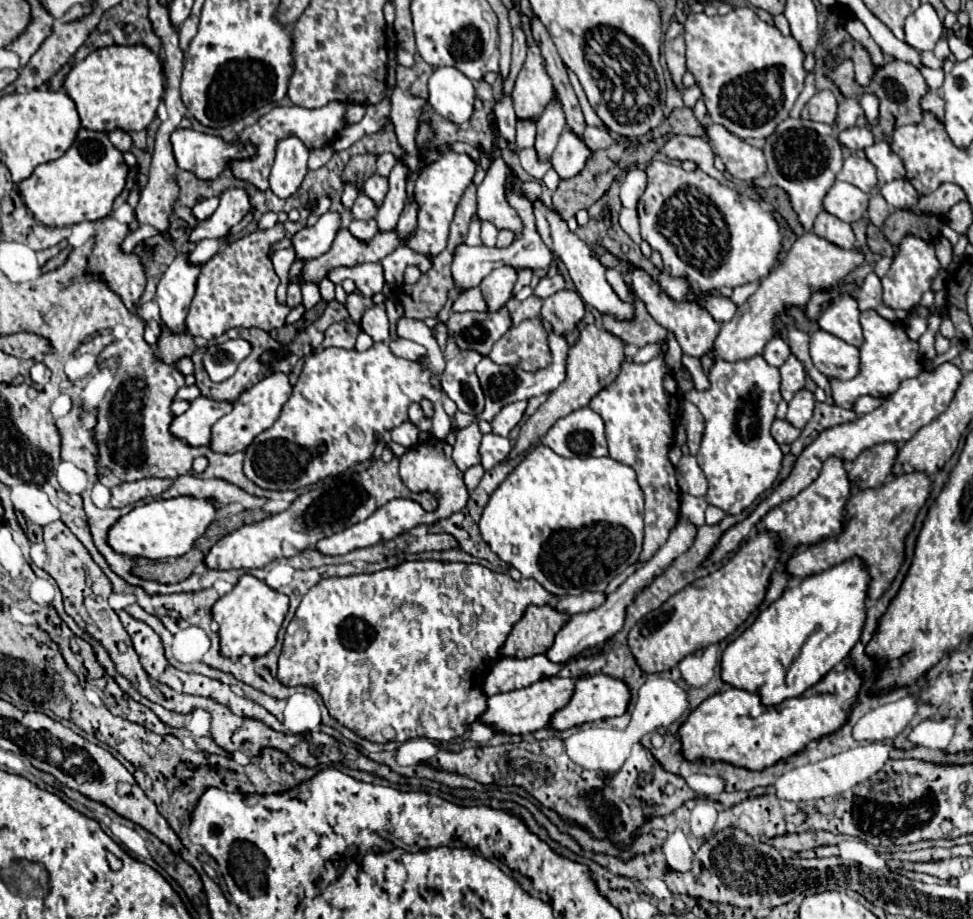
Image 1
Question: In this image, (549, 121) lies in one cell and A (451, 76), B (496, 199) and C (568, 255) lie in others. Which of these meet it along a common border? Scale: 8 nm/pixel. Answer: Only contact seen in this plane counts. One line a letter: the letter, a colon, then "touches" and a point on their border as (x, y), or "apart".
A: apart
B: apart
C: apart

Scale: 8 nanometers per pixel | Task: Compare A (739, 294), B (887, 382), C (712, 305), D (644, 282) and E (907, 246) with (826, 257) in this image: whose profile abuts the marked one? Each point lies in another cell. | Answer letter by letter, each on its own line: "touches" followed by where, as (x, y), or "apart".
A: touches (749, 296)
B: apart
C: touches (732, 317)
D: touches (713, 342)
E: apart

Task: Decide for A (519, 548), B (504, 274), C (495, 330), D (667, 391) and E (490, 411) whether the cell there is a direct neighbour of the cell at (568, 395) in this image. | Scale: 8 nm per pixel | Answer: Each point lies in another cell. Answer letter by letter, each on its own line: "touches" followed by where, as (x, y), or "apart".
A: touches (530, 447)
B: apart
C: apart
D: touches (606, 385)
E: touches (565, 373)

